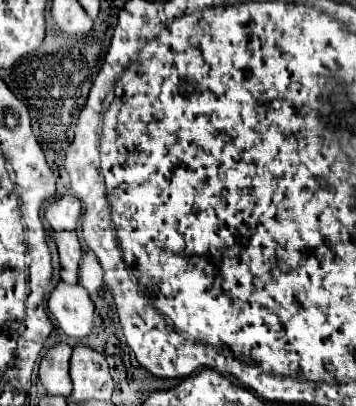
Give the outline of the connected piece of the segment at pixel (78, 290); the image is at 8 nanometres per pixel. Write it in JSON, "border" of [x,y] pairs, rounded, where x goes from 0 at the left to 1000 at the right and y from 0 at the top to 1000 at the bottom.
{"border":[[[169,695],[135,734],[135,764],[197,837],[236,847],[258,823],[264,749],[225,700],[191,704]]]}

